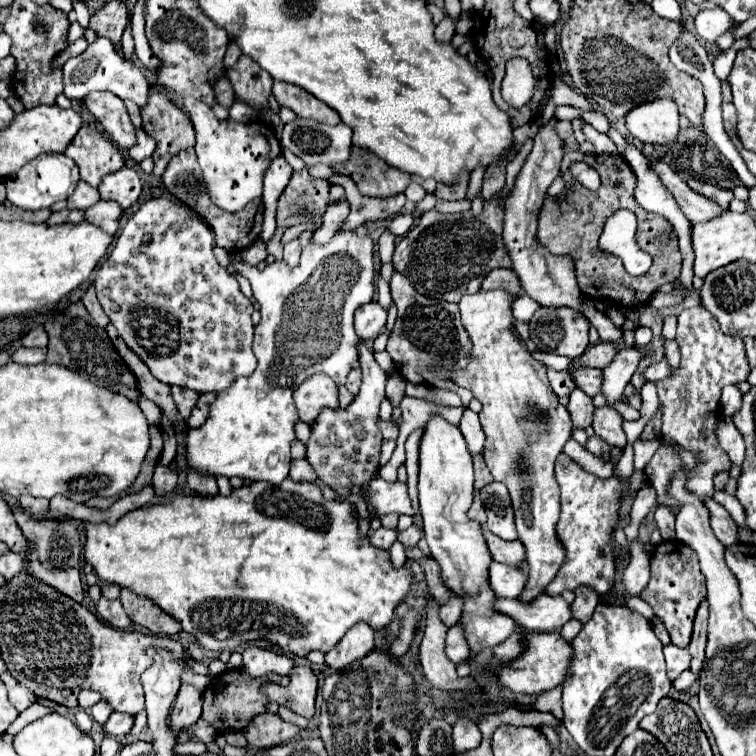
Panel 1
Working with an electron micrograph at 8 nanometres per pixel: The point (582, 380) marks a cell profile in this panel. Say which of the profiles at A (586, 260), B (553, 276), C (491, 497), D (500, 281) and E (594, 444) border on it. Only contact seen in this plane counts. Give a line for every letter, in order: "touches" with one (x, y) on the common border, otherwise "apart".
A: apart
B: apart
C: apart
D: apart
E: apart

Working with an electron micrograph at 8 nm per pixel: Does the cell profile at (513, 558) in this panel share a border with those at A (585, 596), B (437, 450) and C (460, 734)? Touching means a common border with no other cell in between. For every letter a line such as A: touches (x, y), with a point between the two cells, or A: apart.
A: apart
B: touches (486, 543)
C: apart

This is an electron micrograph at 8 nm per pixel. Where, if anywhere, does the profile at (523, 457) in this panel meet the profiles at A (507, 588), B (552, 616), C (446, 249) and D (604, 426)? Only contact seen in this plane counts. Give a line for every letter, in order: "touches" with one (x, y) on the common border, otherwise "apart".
A: touches (525, 584)
B: touches (531, 600)
C: touches (468, 293)
D: apart

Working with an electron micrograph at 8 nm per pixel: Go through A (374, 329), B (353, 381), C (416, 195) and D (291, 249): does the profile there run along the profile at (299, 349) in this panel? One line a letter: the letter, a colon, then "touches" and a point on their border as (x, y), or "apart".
A: touches (353, 316)
B: touches (347, 376)
C: apart
D: touches (297, 264)

